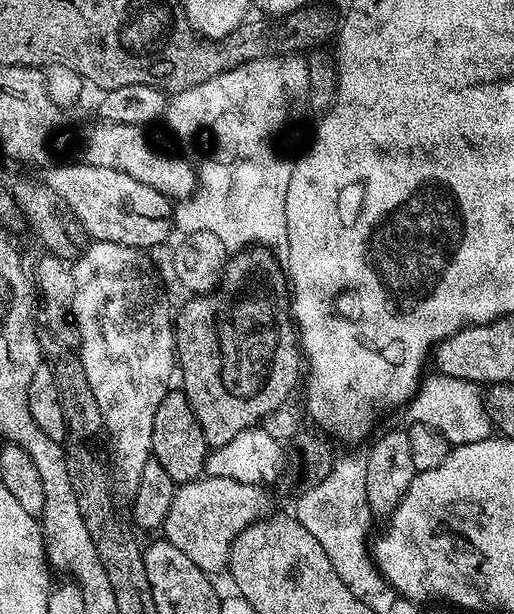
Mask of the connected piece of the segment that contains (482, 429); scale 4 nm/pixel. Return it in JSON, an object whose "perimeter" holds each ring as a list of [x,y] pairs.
{"perimeter":[[[440,375],[426,376],[417,389],[416,395],[409,400],[407,412],[409,421],[415,425],[426,425],[445,436],[450,446],[479,443],[494,432],[493,422],[485,410],[485,393],[475,381],[464,381]]]}

